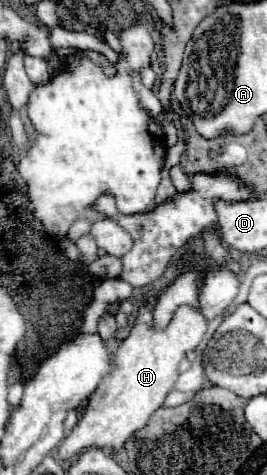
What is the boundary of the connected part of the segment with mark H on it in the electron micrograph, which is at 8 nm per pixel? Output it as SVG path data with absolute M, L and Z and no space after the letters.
M145 300L145 304L139 306L129 338L125 338L115 350L115 370L103 378L95 394L89 398L83 418L63 438L59 458L71 458L73 454L79 454L91 446L119 450L125 440L133 432L141 430L151 414L163 404L171 386L177 382L179 362L201 344L207 332L207 320L197 308L179 306L163 330L153 328L153 308L155 300Z

